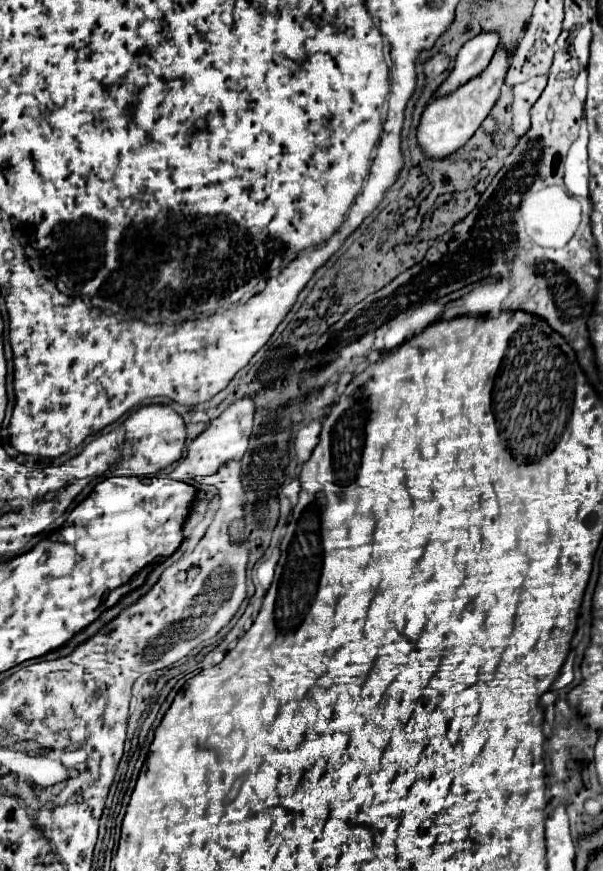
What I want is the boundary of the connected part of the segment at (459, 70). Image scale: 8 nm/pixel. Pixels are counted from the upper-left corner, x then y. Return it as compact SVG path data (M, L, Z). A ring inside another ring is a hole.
M482 32L482 34L474 36L472 40L468 40L462 46L462 50L458 52L456 66L454 66L452 74L440 86L440 90L436 92L436 96L450 94L456 88L460 88L462 84L466 84L470 78L474 78L476 74L480 74L488 66L488 62L492 60L498 44L500 44L498 32Z

